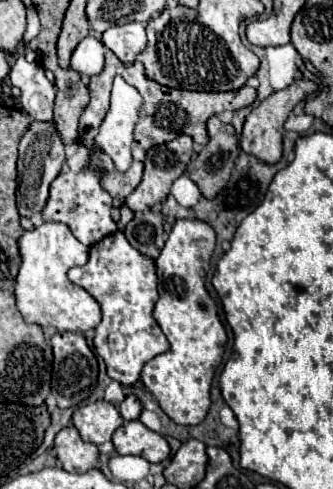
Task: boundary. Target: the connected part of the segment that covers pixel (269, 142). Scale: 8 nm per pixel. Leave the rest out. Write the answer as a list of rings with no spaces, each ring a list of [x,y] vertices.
[[[295,81],[293,85],[289,85],[287,89],[283,91],[275,91],[273,95],[269,95],[261,105],[257,105],[245,119],[245,127],[243,127],[243,133],[241,133],[241,149],[249,155],[255,155],[257,159],[273,165],[281,159],[283,155],[283,123],[287,121],[289,113],[293,111],[293,107],[297,103],[301,103],[307,95],[315,93],[317,91],[317,85],[313,81]]]

